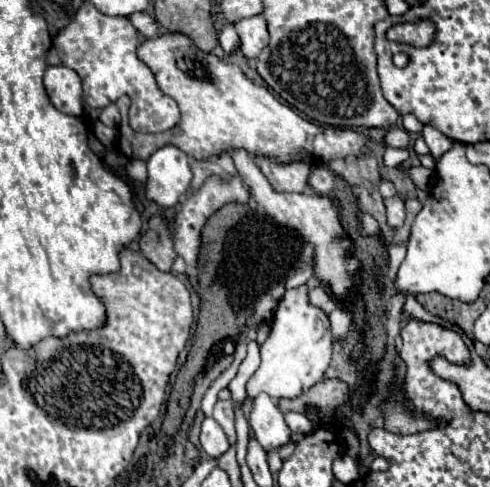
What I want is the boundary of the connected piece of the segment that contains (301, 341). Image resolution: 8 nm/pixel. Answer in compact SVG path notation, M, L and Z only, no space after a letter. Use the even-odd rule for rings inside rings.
M306 286L286 290L272 318L268 340L260 348L262 362L246 384L246 400L252 402L256 394L266 392L270 398L296 398L310 386L324 378L332 354L332 332L328 316L310 306Z

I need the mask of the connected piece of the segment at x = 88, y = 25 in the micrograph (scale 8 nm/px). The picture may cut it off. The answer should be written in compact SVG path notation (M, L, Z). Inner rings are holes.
M82 2L76 12L76 22L80 28L62 28L52 44L62 64L76 70L82 78L84 102L90 108L106 108L126 94L131 100L128 118L134 131L164 132L176 126L180 120L178 104L156 86L152 70L136 56L140 34L132 22L122 16L106 16L90 2Z

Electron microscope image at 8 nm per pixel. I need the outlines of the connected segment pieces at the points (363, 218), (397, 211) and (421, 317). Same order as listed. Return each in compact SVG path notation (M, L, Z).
M360 212L360 228L364 236L379 234L379 225L377 220L365 212Z
M400 196L386 198L384 204L388 210L388 224L392 228L400 228L404 224L404 202L402 202L402 198Z
M404 294L404 308L402 308L402 310L408 314L408 318L412 318L412 320L416 320L416 322L432 322L432 324L438 324L438 326L446 326L446 320L444 320L444 318L426 312L426 310L416 302L416 298L414 298L412 294Z

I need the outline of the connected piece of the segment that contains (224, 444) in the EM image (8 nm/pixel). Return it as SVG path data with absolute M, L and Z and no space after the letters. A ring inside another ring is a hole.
M206 418L200 428L200 446L210 458L218 458L228 450L228 438L214 418Z

